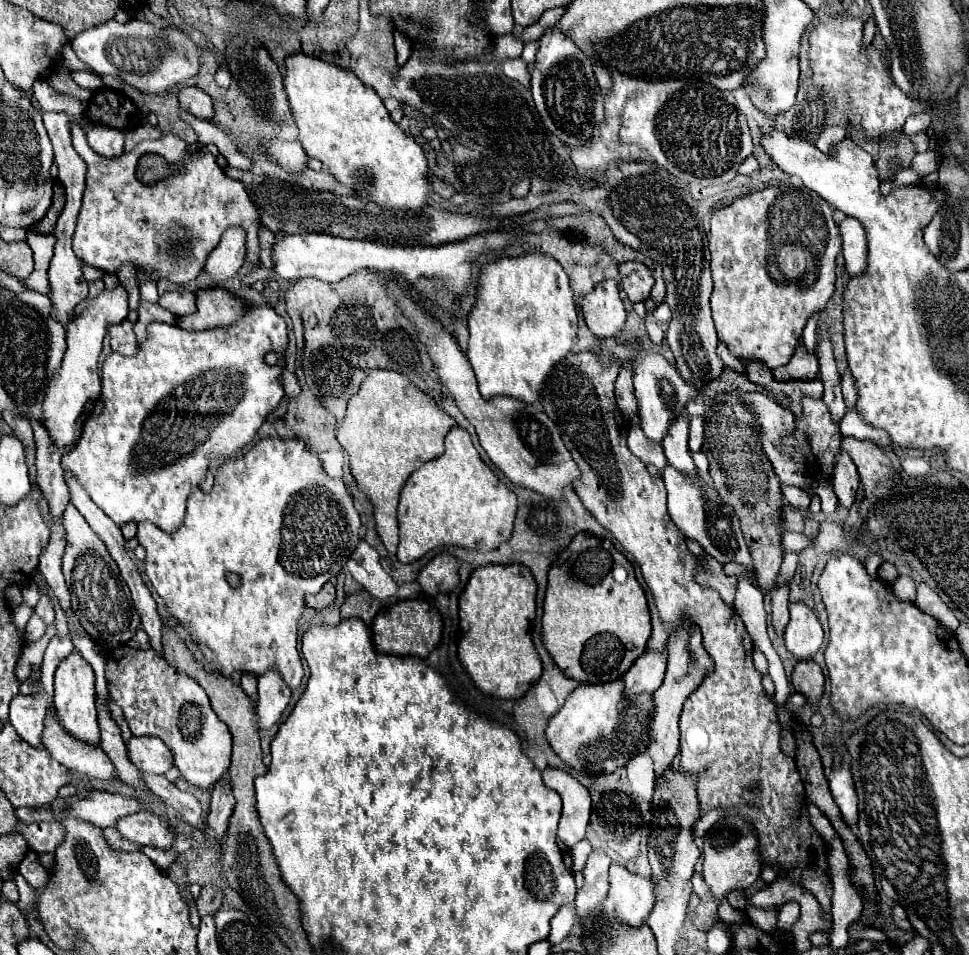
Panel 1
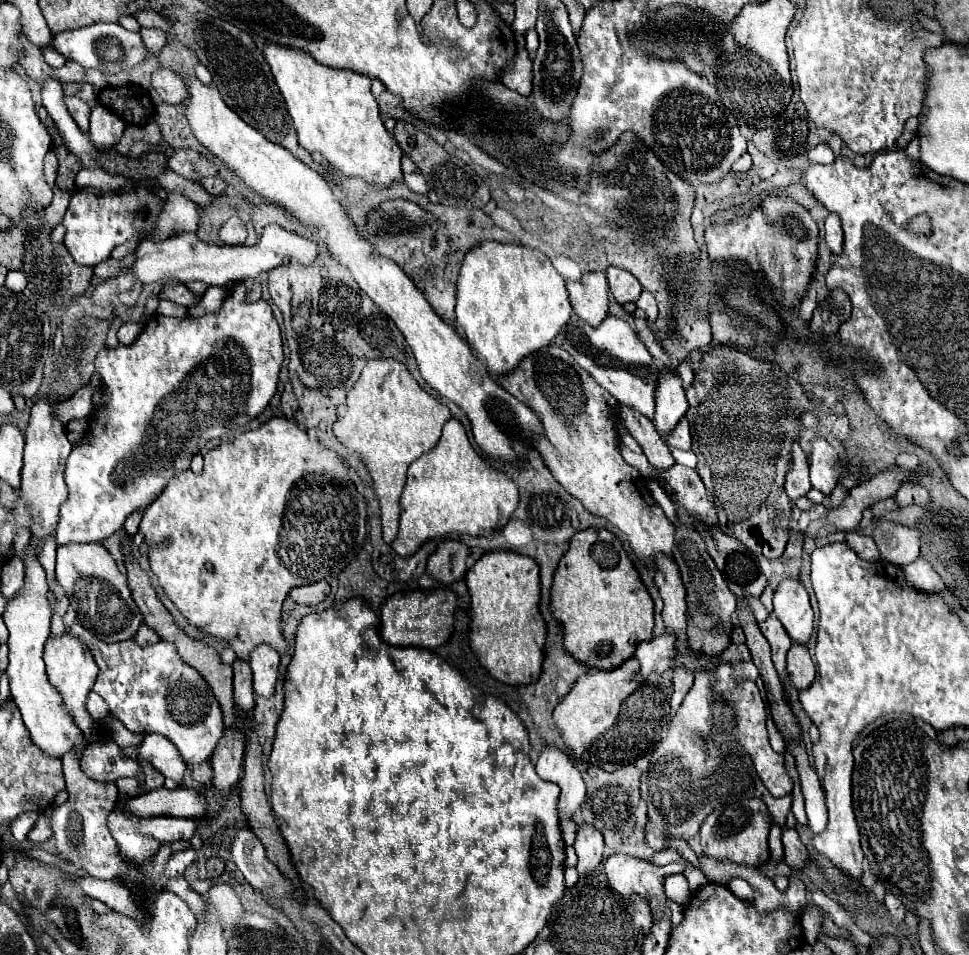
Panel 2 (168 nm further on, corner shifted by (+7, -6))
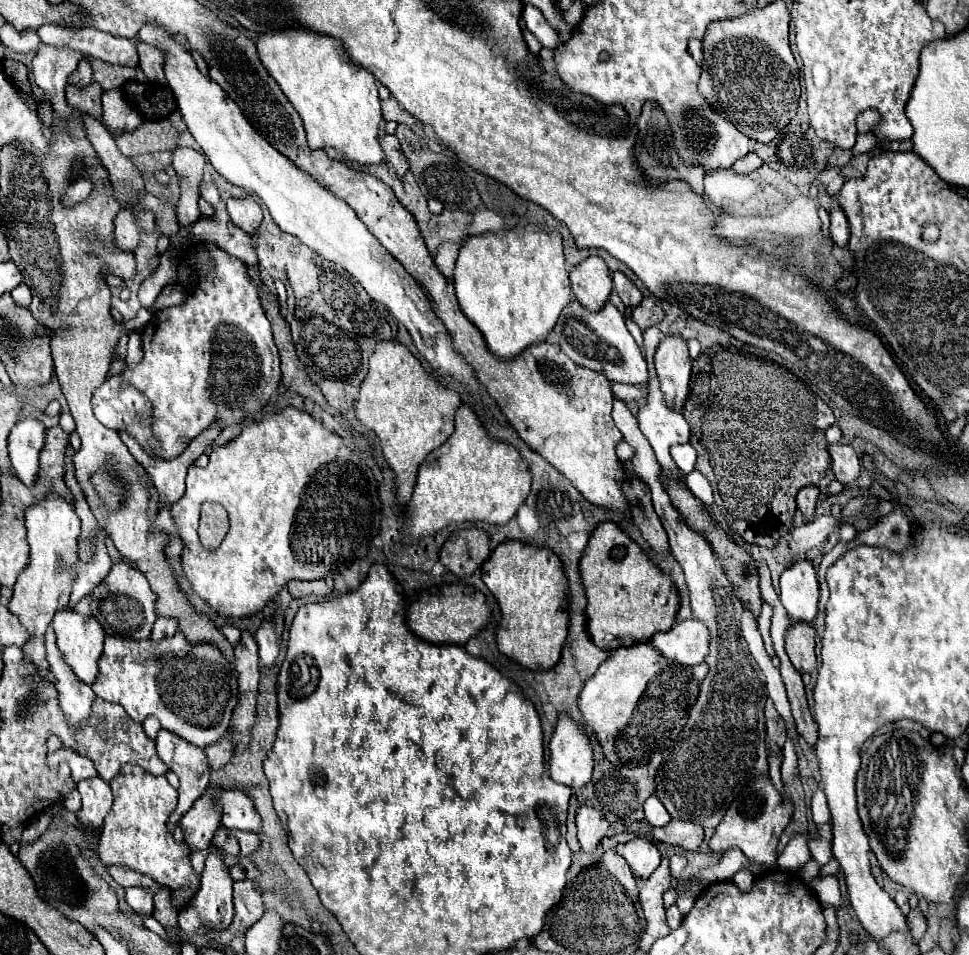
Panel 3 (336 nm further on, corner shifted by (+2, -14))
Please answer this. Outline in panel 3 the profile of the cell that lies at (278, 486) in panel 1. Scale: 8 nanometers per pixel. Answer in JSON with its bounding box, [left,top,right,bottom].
[172,406,380,620]

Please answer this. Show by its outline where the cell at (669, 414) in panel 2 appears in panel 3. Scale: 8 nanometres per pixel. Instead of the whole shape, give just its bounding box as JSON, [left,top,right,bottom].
[654,334,692,412]

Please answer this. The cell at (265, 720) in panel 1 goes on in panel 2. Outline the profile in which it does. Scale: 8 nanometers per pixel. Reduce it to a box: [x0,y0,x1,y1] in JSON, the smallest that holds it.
[249,648,279,698]

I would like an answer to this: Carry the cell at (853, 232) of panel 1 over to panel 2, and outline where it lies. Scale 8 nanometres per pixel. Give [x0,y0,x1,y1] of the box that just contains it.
[825,214,843,256]

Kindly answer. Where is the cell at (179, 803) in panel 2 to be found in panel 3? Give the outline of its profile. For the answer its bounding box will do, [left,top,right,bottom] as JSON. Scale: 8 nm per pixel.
[220,790,262,832]

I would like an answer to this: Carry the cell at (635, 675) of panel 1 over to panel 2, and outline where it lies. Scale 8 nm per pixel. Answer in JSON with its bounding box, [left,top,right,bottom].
[635,634,673,680]

